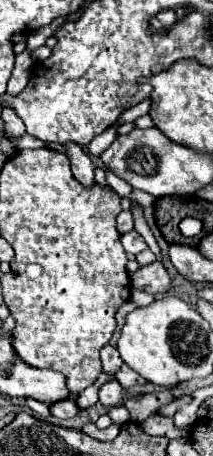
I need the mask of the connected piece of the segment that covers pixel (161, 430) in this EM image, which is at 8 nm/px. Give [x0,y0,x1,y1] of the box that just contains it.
[139,414,189,440]

